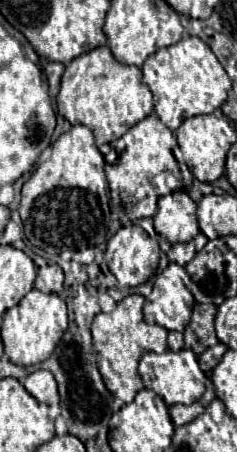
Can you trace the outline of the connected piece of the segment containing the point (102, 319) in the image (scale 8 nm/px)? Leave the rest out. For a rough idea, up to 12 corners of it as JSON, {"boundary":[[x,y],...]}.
{"boundary":[[139,294],[91,326],[107,390],[133,402],[145,352],[167,350],[167,330],[143,320]]}

